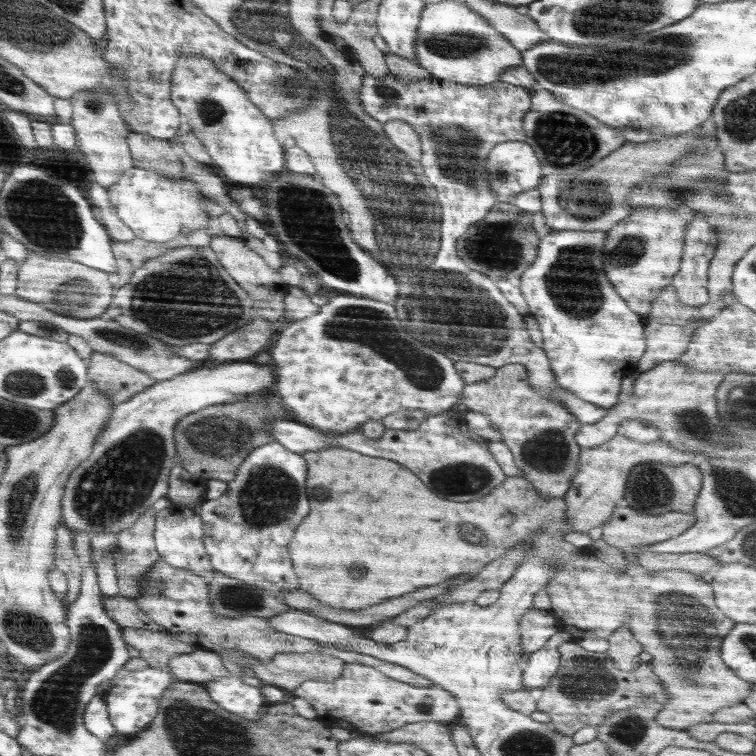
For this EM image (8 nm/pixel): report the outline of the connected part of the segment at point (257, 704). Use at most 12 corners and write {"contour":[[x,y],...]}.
{"contour":[[235,673],[202,685],[224,711],[260,720],[261,690]]}

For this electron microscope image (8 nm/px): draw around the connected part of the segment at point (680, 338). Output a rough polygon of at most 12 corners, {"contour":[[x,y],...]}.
{"contour":[[708,319],[685,328],[646,321],[640,372],[680,358]]}

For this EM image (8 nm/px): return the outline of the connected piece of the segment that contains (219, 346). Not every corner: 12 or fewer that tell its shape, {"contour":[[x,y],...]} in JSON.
{"contour":[[254,320],[210,347],[212,364],[244,361],[274,341],[274,326]]}

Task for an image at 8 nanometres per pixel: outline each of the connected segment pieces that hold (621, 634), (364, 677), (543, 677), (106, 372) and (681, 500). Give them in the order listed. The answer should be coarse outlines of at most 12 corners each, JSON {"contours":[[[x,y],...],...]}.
{"contours":[[[628,626],[608,640],[607,654],[619,670],[636,669],[642,646]],[[346,663],[292,694],[331,728],[380,734],[451,725],[455,696]],[[560,629],[530,655],[523,691],[538,694],[560,668],[560,644],[573,640]],[[93,351],[90,383],[113,406],[157,382],[148,373]],[[696,464],[634,465],[622,503],[651,515],[692,513]]]}

